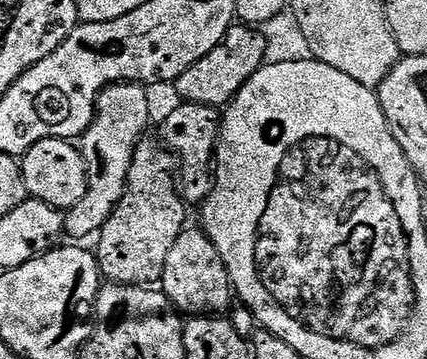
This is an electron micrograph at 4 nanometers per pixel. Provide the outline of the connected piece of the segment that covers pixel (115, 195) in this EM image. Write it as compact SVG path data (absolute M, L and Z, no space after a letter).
M117 82L99 93L99 99L95 101L95 118L81 139L87 173L85 196L77 200L77 204L73 204L65 214L65 234L68 239L94 239L105 220L109 220L113 208L117 208L127 187L133 152L141 141L139 133L151 118L151 102L143 90L146 89L138 82Z

